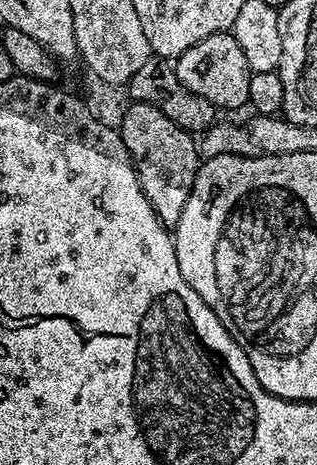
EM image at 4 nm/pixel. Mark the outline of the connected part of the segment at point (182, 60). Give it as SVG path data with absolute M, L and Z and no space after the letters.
M224 32L205 36L193 48L189 48L178 58L174 59L177 80L189 92L209 100L220 111L235 110L238 106L246 107L249 103L249 80L252 72L249 60L245 60L245 52L241 52L241 44L237 44L234 33Z

